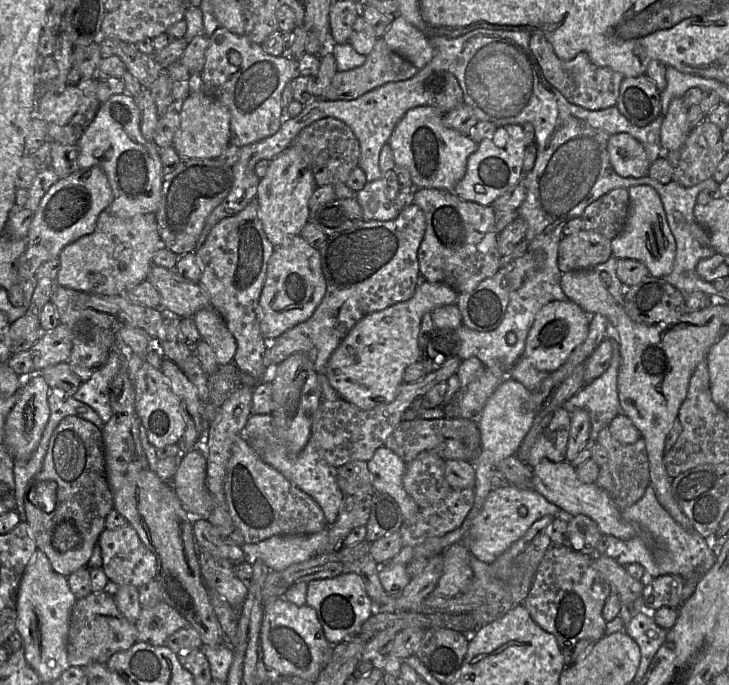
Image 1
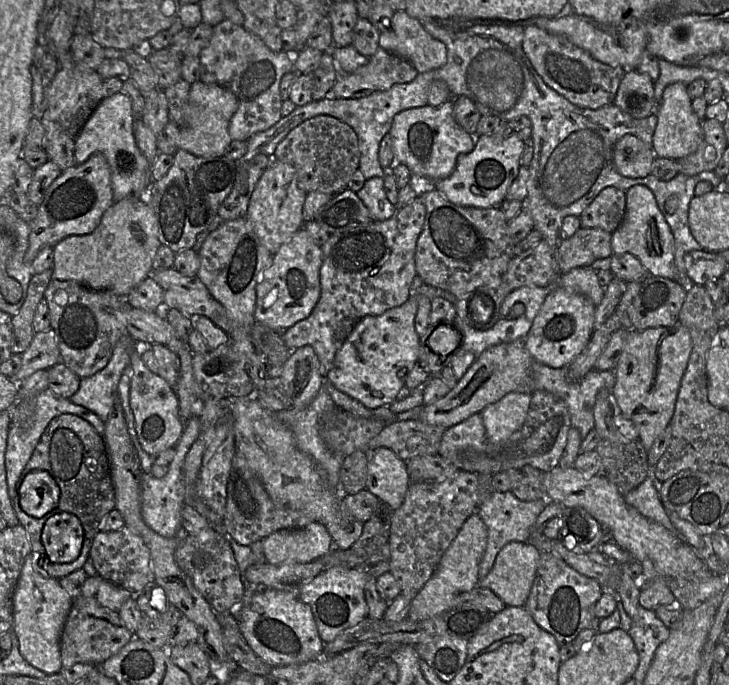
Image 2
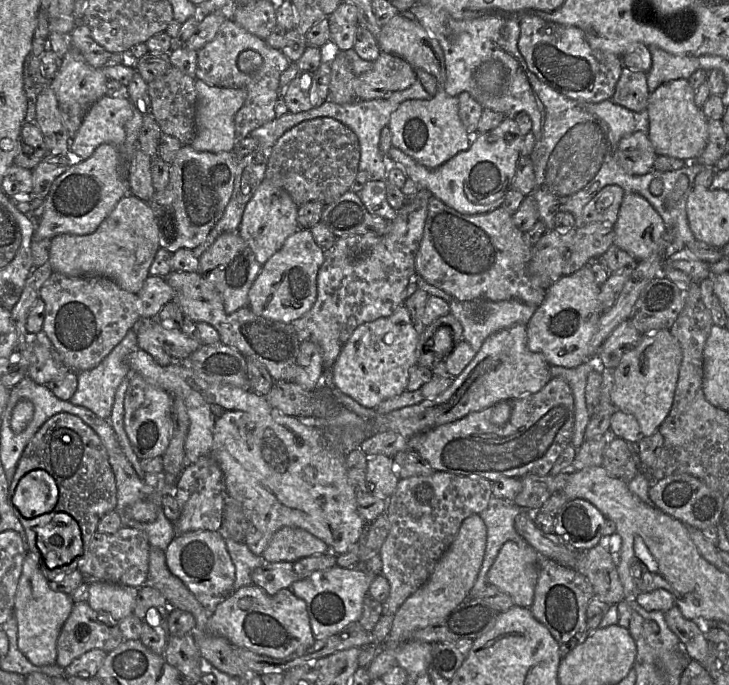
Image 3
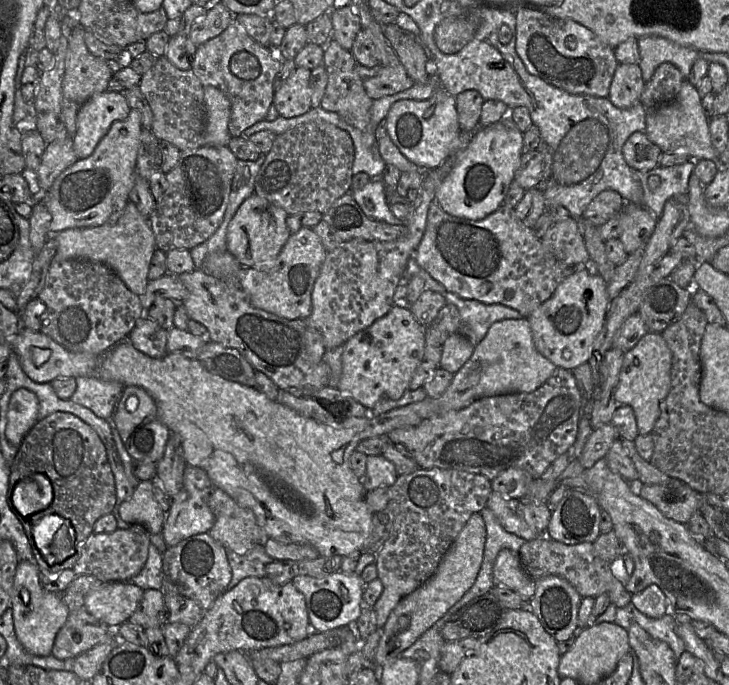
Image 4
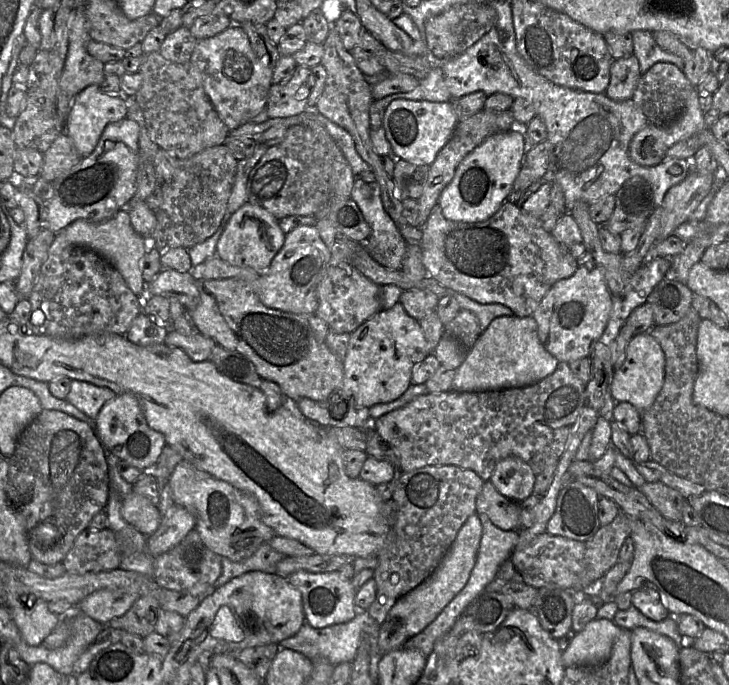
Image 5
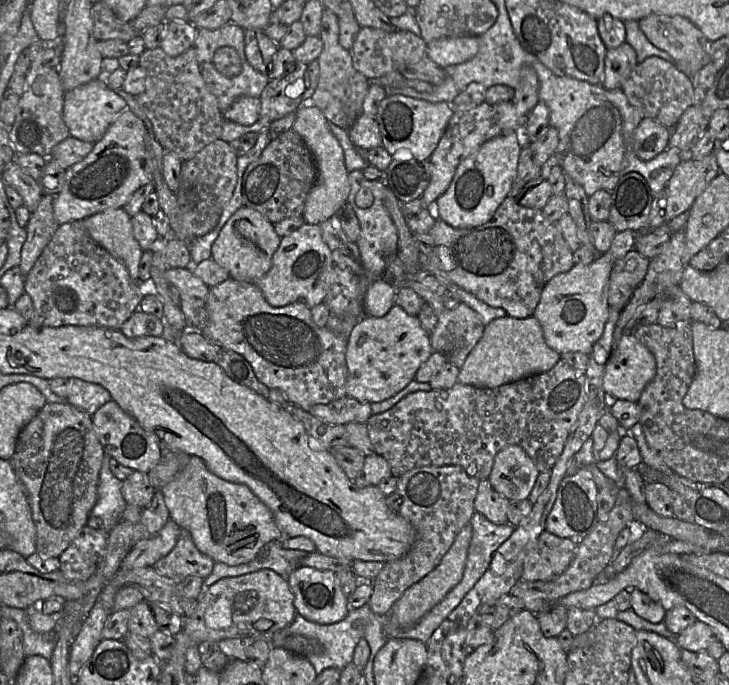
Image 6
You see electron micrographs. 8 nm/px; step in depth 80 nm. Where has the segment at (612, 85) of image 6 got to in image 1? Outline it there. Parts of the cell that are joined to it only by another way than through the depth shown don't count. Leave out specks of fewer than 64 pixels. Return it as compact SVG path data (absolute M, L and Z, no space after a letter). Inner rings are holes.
M646 74L624 77L615 106L630 123L644 127L661 113L660 93Z

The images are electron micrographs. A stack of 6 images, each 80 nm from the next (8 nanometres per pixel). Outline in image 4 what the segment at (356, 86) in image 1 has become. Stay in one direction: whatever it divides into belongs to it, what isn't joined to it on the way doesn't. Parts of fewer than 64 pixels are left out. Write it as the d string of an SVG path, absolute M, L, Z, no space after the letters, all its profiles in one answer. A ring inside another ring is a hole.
M401 63L381 66L376 76L363 80L365 91L372 100L403 92L414 84Z

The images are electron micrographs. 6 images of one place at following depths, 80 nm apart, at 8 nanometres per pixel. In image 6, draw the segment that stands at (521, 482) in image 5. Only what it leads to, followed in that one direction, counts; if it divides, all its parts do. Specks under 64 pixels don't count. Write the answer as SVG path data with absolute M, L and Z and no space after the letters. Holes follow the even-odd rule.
M508 445L494 458L489 475L493 489L509 501L527 499L540 472L519 445Z

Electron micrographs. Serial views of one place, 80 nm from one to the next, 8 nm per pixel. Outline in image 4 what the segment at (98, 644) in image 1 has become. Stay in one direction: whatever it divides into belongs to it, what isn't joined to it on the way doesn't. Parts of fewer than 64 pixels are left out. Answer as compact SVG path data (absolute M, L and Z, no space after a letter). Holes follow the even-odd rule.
M84 607L71 611L57 632L52 655L60 660L75 659L98 644L118 644L121 640L115 629L96 619Z

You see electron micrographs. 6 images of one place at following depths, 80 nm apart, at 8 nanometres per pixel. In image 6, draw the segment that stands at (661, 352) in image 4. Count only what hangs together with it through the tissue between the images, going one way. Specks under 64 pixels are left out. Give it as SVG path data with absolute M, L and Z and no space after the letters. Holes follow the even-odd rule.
M628 334L628 335L624 335L616 344L614 344L614 335L613 335L613 349L612 349L610 358L609 358L607 364L606 364L605 374L604 374L604 379L603 379L603 387L604 387L604 390L608 394L615 397L616 399L624 399L624 400L629 400L629 401L632 401L632 402L638 402L643 390L654 379L655 375L656 375L656 360L655 360L655 357L651 353L651 351L643 343L641 343L633 334Z

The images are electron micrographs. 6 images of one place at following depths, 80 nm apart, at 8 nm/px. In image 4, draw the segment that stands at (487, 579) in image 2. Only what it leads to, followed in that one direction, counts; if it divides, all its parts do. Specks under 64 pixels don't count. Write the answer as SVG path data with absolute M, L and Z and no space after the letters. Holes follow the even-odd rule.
M502 549L493 566L494 584L510 588L528 603L535 592L536 581L523 569L518 552Z

